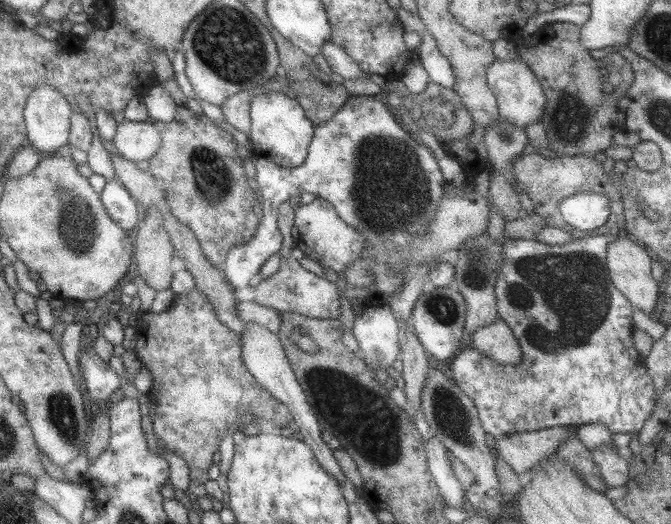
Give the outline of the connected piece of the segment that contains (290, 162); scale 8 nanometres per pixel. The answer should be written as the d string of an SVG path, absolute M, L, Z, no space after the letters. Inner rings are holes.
M268 93L249 100L250 132L254 157L270 159L279 167L293 169L301 166L314 133L314 124L306 117L303 108L293 98L280 93Z

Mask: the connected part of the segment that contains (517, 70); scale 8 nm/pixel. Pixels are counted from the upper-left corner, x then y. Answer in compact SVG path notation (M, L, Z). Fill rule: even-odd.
M493 60L486 66L486 84L496 98L499 119L523 129L541 117L546 98L537 78L523 60Z

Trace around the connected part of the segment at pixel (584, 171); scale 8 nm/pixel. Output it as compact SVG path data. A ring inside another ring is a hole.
M524 153L515 158L511 171L515 178L510 178L511 186L525 191L530 198L530 203L535 206L537 213L548 226L567 228L566 222L559 212L559 200L575 193L595 193L605 195L609 199L609 218L605 224L593 230L592 234L607 234L615 238L616 233L624 228L624 208L621 196L616 192L616 187L603 171L603 165L595 162L592 156L560 156L542 158L538 154Z

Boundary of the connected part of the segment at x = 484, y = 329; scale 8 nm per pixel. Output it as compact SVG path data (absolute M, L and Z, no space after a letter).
M499 318L477 328L467 341L471 347L499 364L515 366L521 362L521 347L508 324Z

